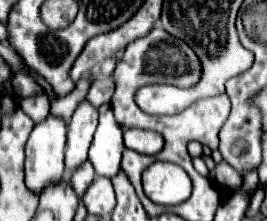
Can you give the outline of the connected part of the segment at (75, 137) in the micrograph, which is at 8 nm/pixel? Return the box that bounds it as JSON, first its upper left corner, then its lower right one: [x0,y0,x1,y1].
[65,100,97,172]

